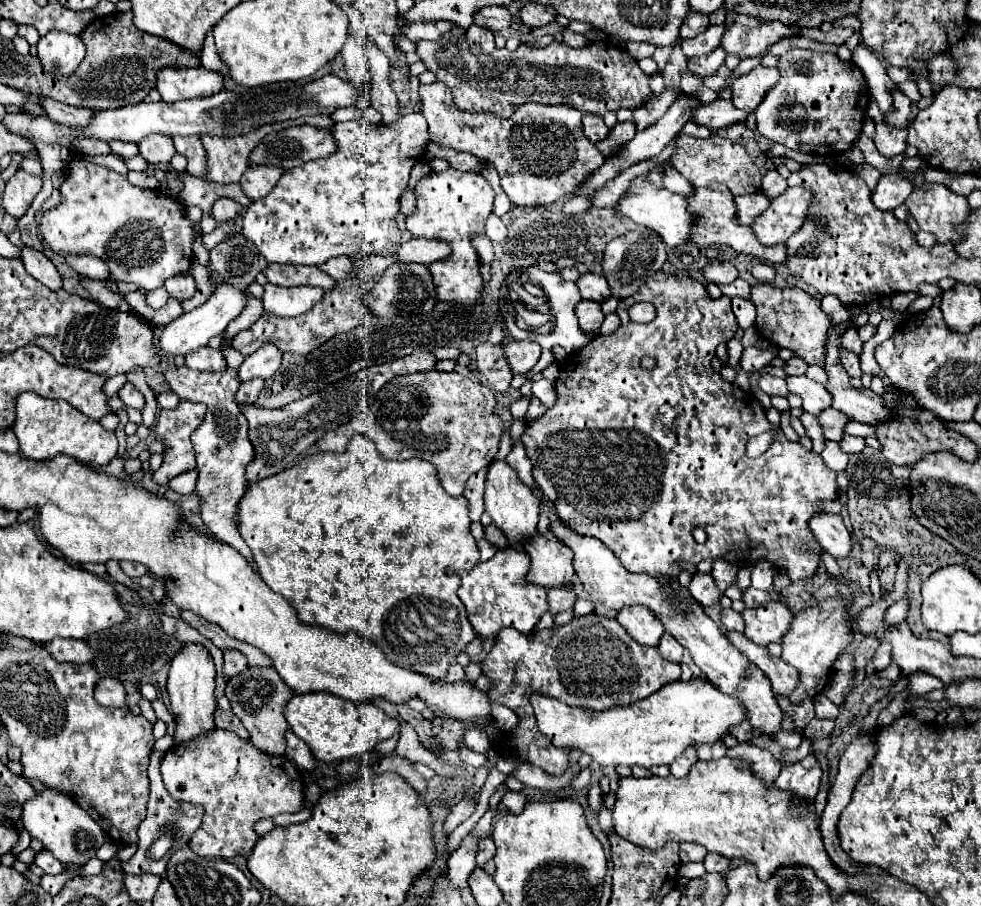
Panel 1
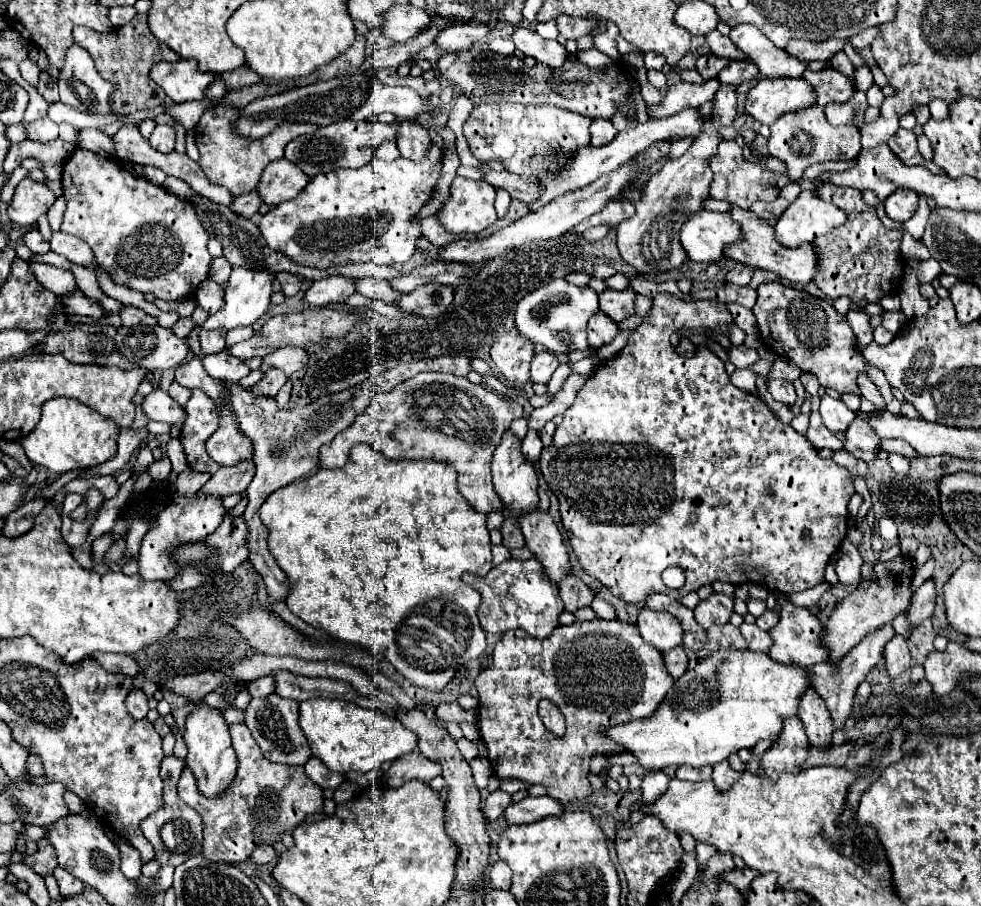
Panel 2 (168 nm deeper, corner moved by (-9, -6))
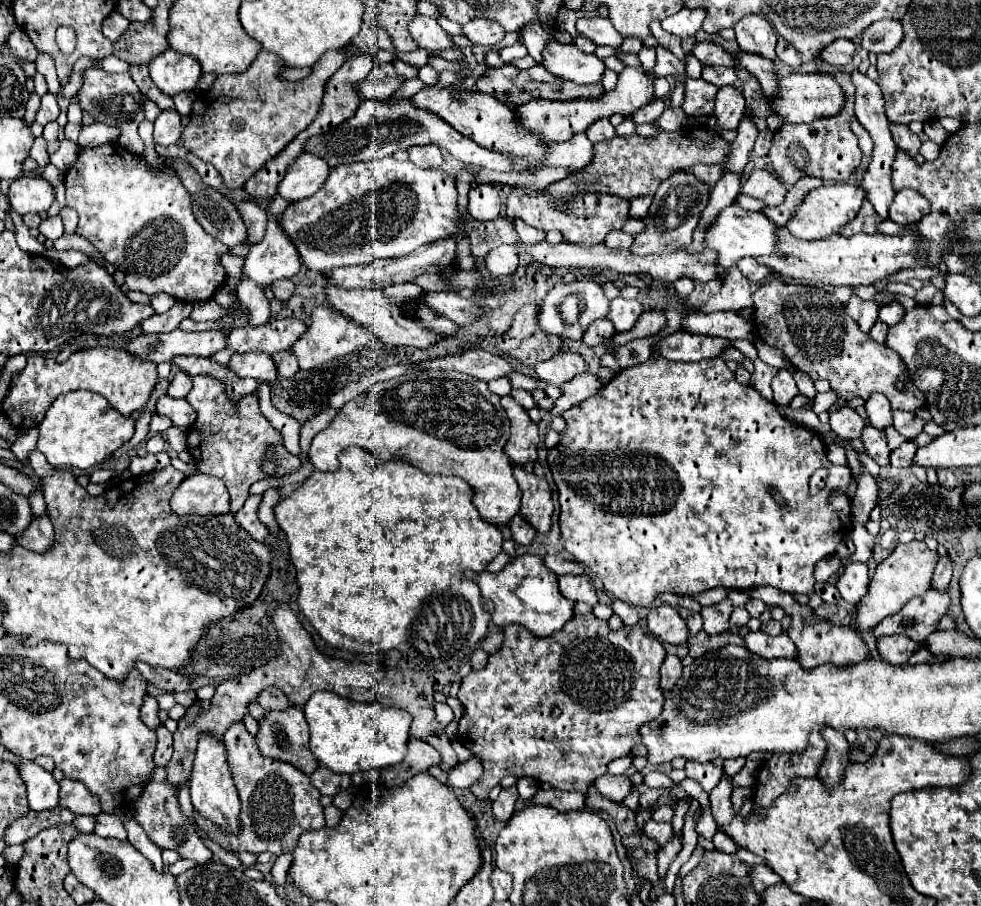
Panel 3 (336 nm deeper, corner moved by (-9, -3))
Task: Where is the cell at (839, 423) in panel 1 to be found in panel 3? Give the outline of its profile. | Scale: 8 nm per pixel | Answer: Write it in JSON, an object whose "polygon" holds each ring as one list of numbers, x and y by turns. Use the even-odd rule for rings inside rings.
{"polygon":[[867,426,863,430,863,436,861,436,863,444,865,444,865,452,879,464,879,466,887,466,889,464,889,446,885,442,885,432,879,432,875,430,873,426]]}

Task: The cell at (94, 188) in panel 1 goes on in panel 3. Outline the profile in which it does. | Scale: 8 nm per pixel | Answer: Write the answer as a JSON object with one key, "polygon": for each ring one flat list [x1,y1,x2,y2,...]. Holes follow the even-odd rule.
{"polygon":[[103,144,97,148,81,148,77,162,65,174,67,206,79,214,77,234,85,236,107,262,125,272,125,284,129,290,141,290,149,296,165,292,177,300,201,302,209,300,225,284,225,268,217,258,229,248,219,240,213,240,191,210,191,196,181,184,177,174,167,170,153,170,141,156,129,152,119,144]]}

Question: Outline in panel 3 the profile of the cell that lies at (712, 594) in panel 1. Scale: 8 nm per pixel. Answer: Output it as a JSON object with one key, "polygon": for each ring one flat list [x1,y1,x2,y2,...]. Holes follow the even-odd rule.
{"polygon":[[723,600,715,606,707,606,701,608,701,616,703,616,703,630,707,634,721,634,729,628,729,616,733,612,733,604,731,600]]}

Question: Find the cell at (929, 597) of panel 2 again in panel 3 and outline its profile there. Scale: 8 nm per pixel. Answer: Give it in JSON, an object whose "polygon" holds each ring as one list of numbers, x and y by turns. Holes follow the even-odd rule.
{"polygon":[[943,556,943,558,939,558,939,562,937,562,937,568,935,568,935,574,933,574,933,582,931,582,931,586,935,588,947,588,949,586,949,582,951,582,951,574,953,574,953,562,949,560,949,556]]}

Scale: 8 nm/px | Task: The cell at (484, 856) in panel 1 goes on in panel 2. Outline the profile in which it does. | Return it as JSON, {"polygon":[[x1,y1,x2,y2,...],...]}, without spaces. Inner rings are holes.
{"polygon":[[495,861,489,865,489,879,493,881,493,889,509,889,511,885,511,869,505,861]]}

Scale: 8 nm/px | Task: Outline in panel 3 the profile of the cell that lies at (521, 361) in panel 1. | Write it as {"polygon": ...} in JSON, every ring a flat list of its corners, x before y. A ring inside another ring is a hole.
{"polygon":[[563,350,557,356,553,356,551,360,535,364,535,372,537,372,539,380,561,386,561,384,573,380,575,376,587,372,587,362,579,354]]}

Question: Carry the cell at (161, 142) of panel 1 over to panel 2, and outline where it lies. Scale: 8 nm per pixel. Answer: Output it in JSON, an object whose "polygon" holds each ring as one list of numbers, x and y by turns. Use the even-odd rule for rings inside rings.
{"polygon":[[157,125,149,137,149,145,161,153,171,153,175,149,175,129,169,125]]}

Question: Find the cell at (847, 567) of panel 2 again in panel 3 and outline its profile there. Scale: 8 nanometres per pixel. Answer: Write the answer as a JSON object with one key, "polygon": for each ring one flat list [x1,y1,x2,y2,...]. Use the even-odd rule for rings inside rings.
{"polygon":[[849,562,845,566,843,576,837,582,837,590,841,598,853,606,861,602,869,586,869,576,867,576,867,564,863,562]]}

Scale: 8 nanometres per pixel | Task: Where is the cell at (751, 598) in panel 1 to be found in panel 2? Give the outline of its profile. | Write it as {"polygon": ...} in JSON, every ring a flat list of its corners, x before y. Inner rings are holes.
{"polygon":[[767,609,761,617,757,617,757,625,765,631,769,631,769,627,773,627,773,623,777,623,777,617,779,613,775,609]]}

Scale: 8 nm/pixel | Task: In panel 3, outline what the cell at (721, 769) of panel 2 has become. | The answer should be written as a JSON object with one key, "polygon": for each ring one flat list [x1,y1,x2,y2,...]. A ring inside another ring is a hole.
{"polygon":[[725,774,721,778,721,782,711,790,709,794,709,802,711,802,711,812,713,812,713,818,719,826,725,826,729,824,733,818,735,818,735,810,731,806,731,778]]}

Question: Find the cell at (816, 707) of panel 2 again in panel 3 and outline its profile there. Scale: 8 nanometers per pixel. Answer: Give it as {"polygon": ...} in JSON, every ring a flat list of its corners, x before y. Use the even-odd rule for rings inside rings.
{"polygon":[[825,728,821,734,827,740,827,754,819,768,819,780,825,780,825,784,841,784,845,764,849,762,849,744,845,736,833,728]]}

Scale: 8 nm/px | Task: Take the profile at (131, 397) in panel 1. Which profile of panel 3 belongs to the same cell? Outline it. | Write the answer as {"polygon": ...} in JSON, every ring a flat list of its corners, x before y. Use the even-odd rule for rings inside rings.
{"polygon":[[161,396,157,402,157,412,163,416,169,416,175,426,191,428,195,420,195,412,189,406,187,400,175,400,171,396]]}

